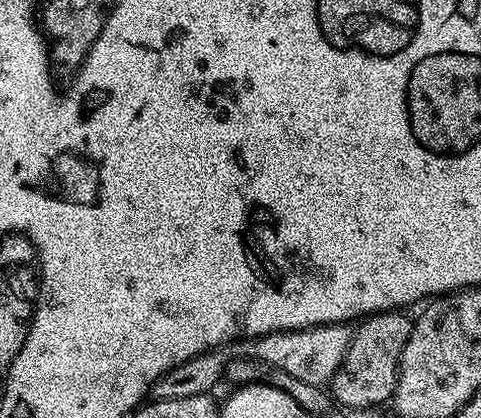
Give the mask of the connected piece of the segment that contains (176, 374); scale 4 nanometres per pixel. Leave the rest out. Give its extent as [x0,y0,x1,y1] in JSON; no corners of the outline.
[150,323,353,399]

